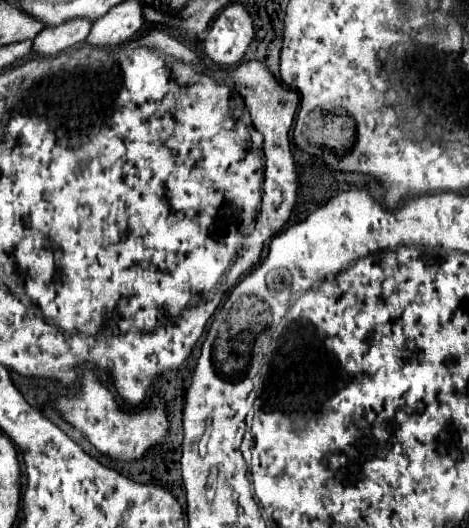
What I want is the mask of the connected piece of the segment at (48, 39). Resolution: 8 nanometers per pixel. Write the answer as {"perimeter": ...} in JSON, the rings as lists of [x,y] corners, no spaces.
{"perimeter":[[[69,20],[61,26],[43,28],[33,38],[33,52],[39,56],[57,56],[59,52],[83,42],[91,30],[91,24],[87,20]]]}

